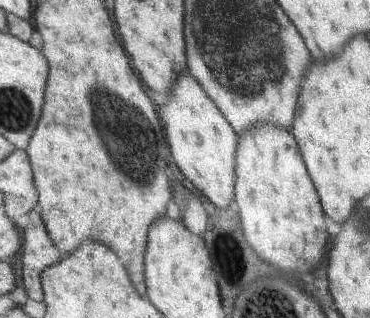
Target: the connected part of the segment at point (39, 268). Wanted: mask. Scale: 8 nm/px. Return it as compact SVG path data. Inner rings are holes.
M32 211L29 215L29 224L23 231L24 246L24 277L27 283L29 296L36 301L44 302L46 293L43 286L43 273L54 263L62 261L60 247L52 241L43 214ZM54 247L54 249L50 249Z

